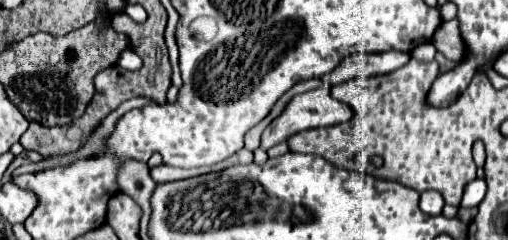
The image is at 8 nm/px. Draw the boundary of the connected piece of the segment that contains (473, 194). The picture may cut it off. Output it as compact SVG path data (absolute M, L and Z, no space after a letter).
M475 178L473 182L469 182L465 186L465 192L463 192L463 200L461 200L461 208L473 208L473 206L479 206L479 202L483 200L487 192L487 186L485 186L485 180L481 178Z

